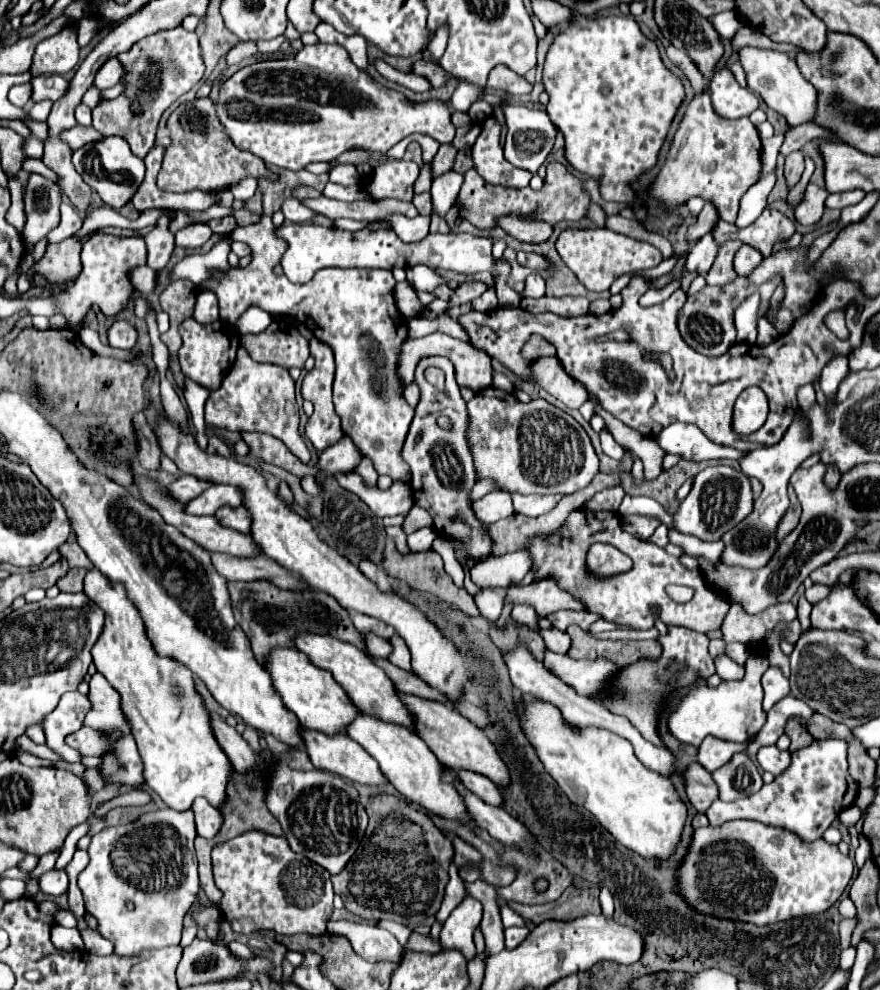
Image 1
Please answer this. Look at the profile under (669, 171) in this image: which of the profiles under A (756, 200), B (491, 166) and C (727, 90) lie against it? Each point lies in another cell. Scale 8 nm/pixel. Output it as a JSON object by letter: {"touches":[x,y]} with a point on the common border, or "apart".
{"A":{"touches":[739,200]},"B":"apart","C":{"touches":[713,107]}}

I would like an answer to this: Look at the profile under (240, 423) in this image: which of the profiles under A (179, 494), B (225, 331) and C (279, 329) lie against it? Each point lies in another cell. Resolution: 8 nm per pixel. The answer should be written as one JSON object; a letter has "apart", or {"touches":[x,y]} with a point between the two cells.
{"A":"apart","B":{"touches":[229,369]},"C":{"touches":[262,361]}}

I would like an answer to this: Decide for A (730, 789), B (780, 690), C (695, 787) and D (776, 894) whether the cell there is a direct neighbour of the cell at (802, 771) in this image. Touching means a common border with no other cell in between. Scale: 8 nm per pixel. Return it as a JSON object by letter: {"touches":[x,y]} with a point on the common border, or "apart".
{"A":{"touches":[740,798]},"B":"apart","C":{"touches":[711,804]},"D":{"touches":[767,824]}}

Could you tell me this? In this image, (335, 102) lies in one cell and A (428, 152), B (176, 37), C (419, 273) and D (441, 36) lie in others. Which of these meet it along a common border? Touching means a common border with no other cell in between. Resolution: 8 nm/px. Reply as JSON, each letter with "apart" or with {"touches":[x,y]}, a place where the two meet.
{"A":{"touches":[432,137]},"B":"apart","C":"apart","D":"apart"}

